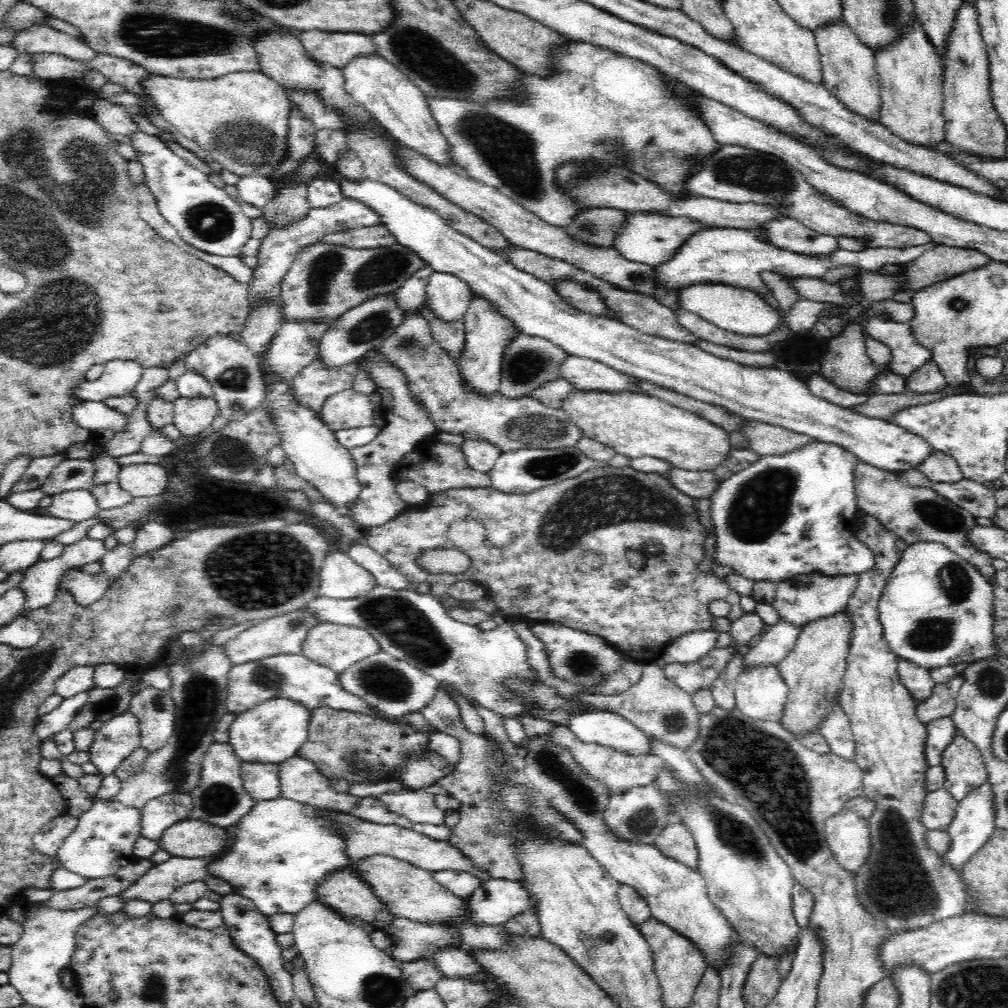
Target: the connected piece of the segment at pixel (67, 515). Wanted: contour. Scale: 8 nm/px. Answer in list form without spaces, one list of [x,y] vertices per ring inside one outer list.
[[[70,490],[51,495],[50,506],[46,509],[50,516],[73,520],[74,522],[82,522],[82,520],[88,520],[88,518],[96,516],[99,506],[96,502],[96,497],[94,497],[90,490]]]

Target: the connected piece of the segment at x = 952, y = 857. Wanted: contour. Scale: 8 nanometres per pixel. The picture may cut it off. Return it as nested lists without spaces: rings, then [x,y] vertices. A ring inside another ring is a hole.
[[[988,780],[975,791],[972,791],[965,799],[962,799],[956,807],[954,821],[948,828],[948,835],[952,837],[952,848],[944,852],[942,857],[946,863],[961,872],[964,863],[970,860],[980,848],[984,846],[997,830],[996,824],[996,795],[992,791],[992,785]]]

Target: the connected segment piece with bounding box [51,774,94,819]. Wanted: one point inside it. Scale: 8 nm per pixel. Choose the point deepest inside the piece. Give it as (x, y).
(78, 801)

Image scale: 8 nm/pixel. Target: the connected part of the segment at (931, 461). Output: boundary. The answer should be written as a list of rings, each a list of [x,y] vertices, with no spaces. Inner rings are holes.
[[[932,449],[923,463],[917,468],[922,474],[926,475],[930,481],[936,483],[958,483],[964,479],[963,472],[956,459],[942,451]]]

